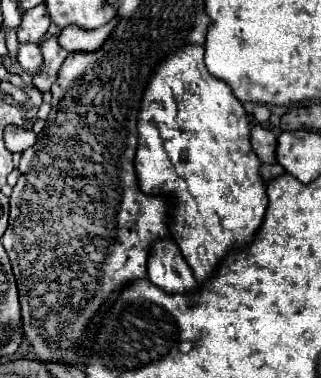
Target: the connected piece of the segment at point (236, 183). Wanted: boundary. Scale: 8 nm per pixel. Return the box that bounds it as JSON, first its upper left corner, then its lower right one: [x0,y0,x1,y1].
[136,45,268,293]

